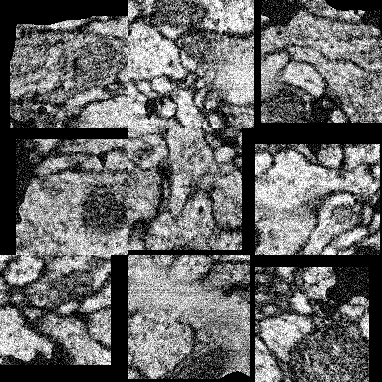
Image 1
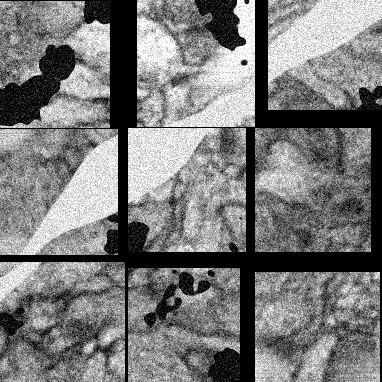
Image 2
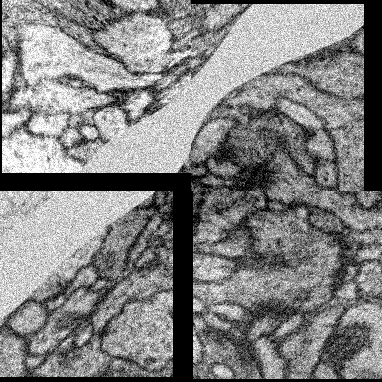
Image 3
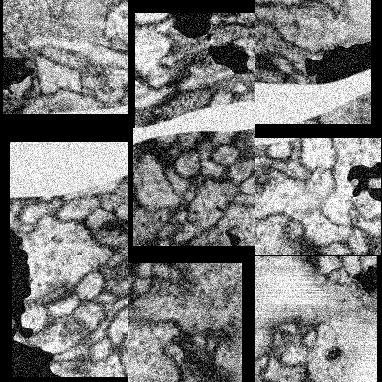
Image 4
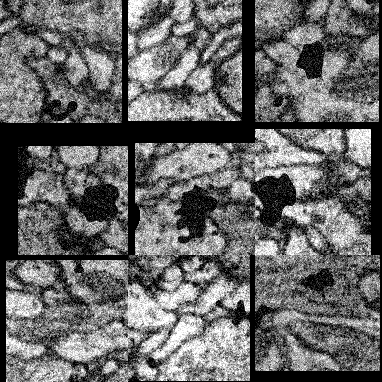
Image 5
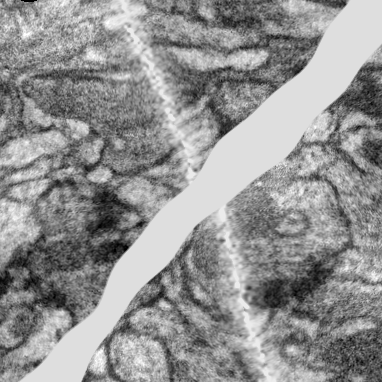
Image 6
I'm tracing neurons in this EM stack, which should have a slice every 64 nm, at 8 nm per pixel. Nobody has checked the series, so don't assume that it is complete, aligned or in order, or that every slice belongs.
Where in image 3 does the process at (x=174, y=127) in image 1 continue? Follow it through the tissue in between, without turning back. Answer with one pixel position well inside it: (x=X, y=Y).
(x=53, y=96)

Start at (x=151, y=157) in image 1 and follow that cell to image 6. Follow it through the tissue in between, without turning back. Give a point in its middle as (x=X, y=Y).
(x=155, y=201)

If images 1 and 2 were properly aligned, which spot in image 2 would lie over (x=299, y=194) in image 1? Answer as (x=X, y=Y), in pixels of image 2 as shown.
(x=301, y=184)

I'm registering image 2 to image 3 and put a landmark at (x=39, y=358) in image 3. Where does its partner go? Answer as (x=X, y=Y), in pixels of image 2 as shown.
(x=45, y=362)

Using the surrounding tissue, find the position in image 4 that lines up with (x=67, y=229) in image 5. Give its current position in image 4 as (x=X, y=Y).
(x=307, y=238)

